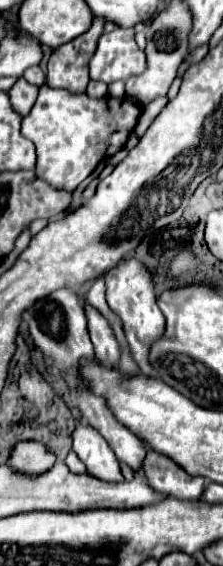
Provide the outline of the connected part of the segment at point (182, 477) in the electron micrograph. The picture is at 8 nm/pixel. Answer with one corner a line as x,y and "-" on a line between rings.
147,448
145,458
145,476
147,484
163,494
177,500
201,500
205,490
205,478
203,476
189,476
183,468
179,468
173,460
167,460
167,456
157,454

